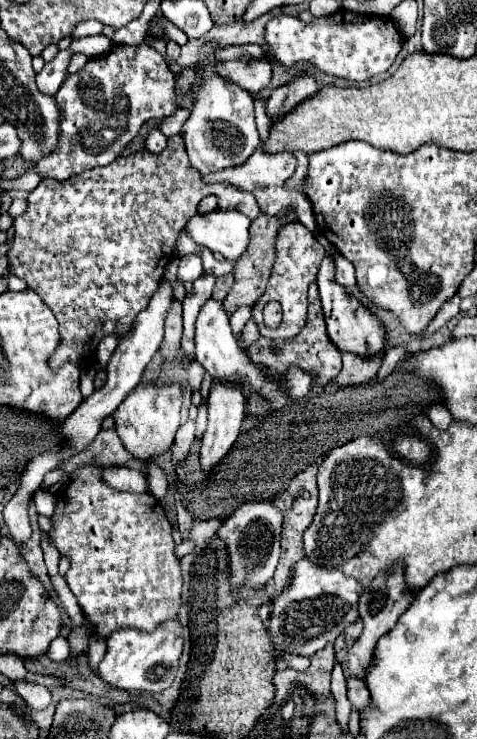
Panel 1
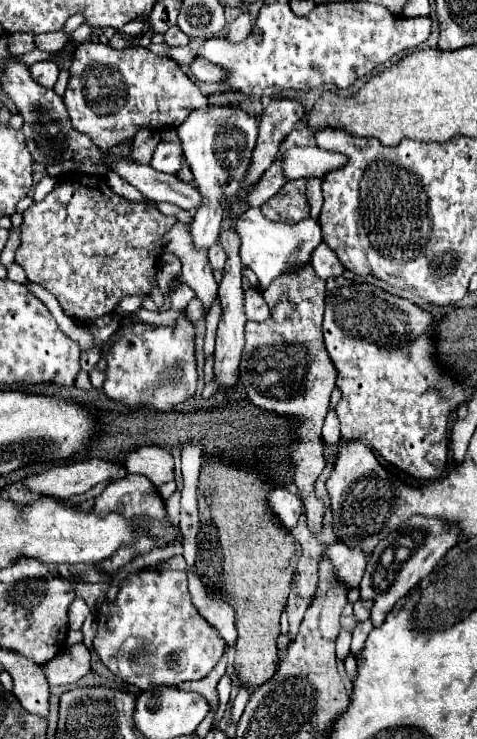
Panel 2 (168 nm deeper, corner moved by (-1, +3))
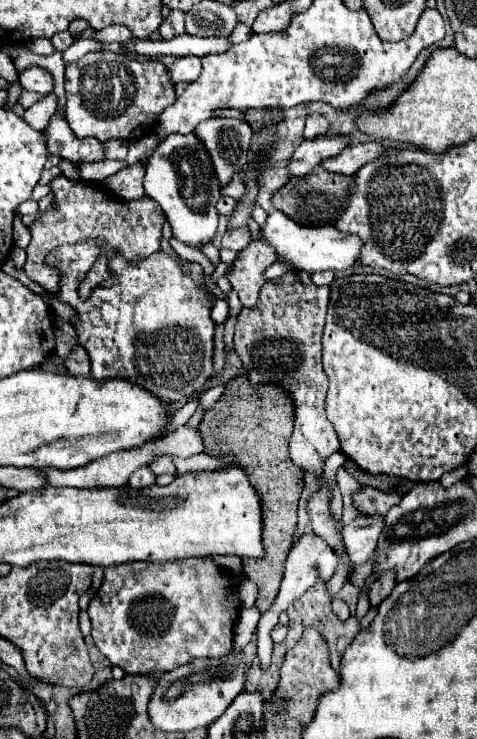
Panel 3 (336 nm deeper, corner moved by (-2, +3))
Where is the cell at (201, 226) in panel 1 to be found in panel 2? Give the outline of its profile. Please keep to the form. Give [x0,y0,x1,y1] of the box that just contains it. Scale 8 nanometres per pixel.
[234,208,322,294]

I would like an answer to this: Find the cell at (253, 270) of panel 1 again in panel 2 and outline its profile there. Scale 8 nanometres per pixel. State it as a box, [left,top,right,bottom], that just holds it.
[262,180,310,224]

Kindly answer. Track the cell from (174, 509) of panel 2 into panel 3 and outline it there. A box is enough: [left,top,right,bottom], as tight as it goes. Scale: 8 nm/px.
[173,452,232,474]

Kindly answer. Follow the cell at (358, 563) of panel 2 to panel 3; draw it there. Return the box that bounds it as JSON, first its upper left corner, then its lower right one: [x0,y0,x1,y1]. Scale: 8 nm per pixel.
[343,514,385,566]

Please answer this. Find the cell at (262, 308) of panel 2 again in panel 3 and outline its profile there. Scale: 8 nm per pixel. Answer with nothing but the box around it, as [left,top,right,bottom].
[227,240,277,306]

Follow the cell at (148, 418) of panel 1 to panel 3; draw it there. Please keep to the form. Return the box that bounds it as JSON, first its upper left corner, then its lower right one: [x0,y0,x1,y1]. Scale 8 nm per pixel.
[45,238,213,402]

